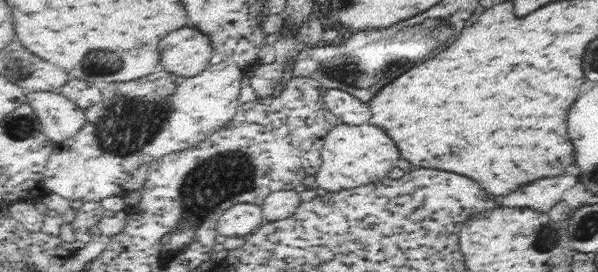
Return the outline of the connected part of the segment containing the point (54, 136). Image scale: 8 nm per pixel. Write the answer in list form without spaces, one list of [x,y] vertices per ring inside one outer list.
[[[26,91],[41,131],[57,145],[69,142],[84,126],[85,109],[57,91]]]

